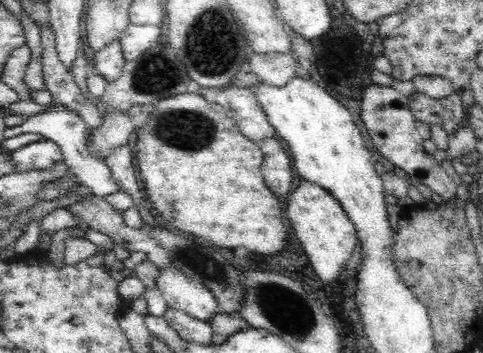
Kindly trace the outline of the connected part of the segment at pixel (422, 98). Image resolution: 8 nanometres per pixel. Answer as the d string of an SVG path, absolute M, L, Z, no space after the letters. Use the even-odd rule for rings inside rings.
M414 92L407 100L416 121L429 124L430 127L434 124L440 125L449 136L459 130L465 118L461 99L455 93L447 98L435 100L420 92Z

